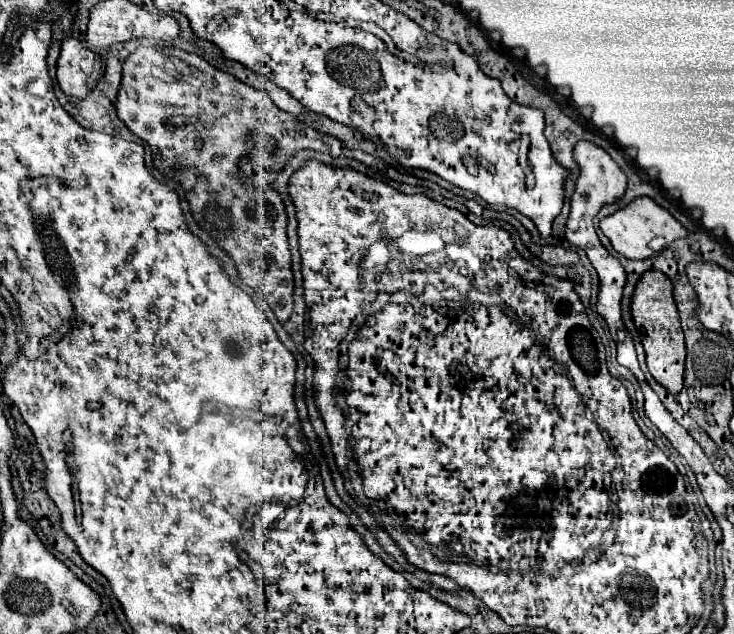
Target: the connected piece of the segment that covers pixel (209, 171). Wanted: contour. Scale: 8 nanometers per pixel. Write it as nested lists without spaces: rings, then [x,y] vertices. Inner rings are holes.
[[[167,45],[139,47],[125,59],[115,105],[119,119],[125,121],[125,125],[137,137],[147,141],[153,149],[155,169],[183,187],[197,225],[207,231],[207,235],[213,237],[217,245],[233,259],[241,281],[269,303],[279,323],[285,323],[293,311],[293,273],[287,243],[285,205],[273,191],[257,194],[257,189],[251,189],[251,181],[243,173],[239,173],[239,161],[249,151],[259,149],[263,165],[269,171],[277,173],[279,169],[283,169],[285,161],[299,149],[313,149],[339,157],[339,149],[343,145],[335,141],[335,137],[323,135],[301,123],[299,119],[291,117],[289,113],[281,111],[265,91],[241,83],[237,77],[209,65],[203,57],[195,53],[187,53]]]

